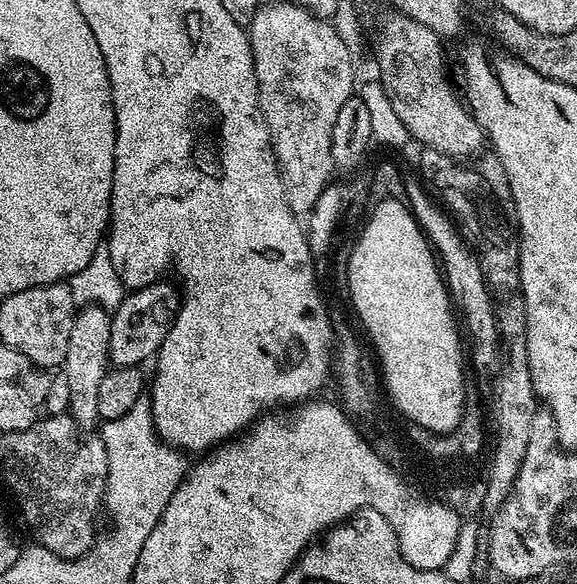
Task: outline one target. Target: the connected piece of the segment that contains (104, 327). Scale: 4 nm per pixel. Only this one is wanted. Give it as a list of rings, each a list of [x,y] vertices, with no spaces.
[[[85,305],[76,312],[73,331],[69,334],[69,351],[61,370],[68,376],[70,392],[69,416],[74,419],[80,430],[91,431],[100,424],[99,406],[103,397],[103,380],[109,368],[109,335],[111,334],[111,313],[98,305]]]

